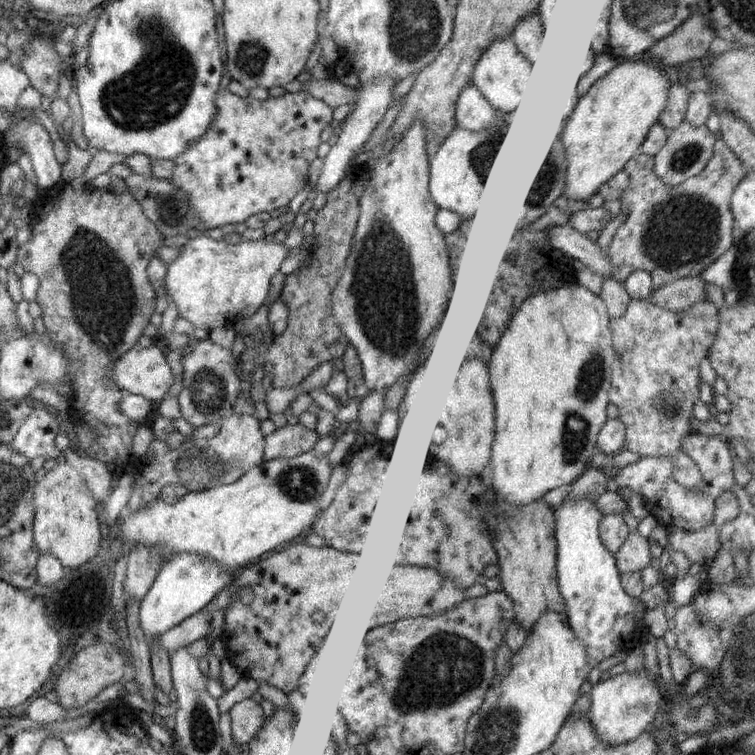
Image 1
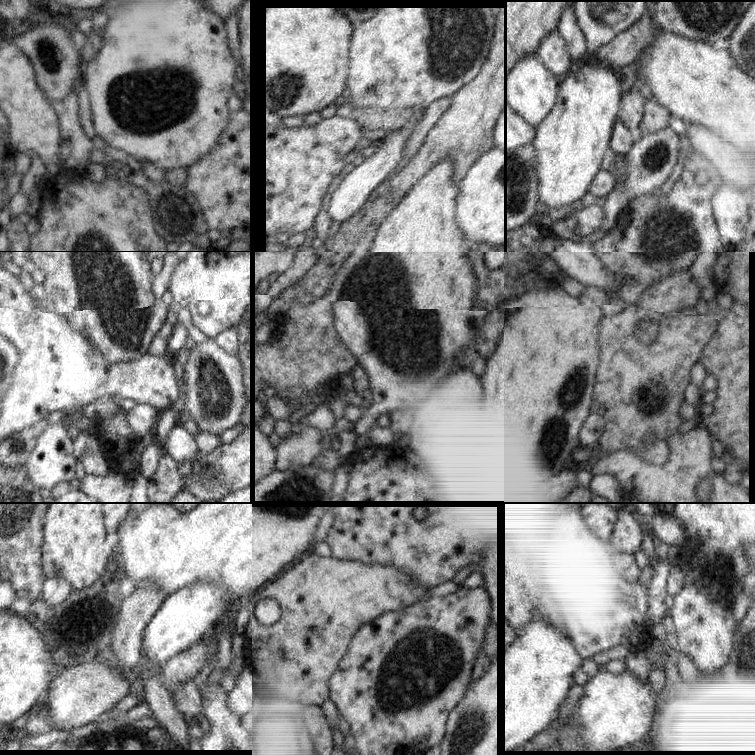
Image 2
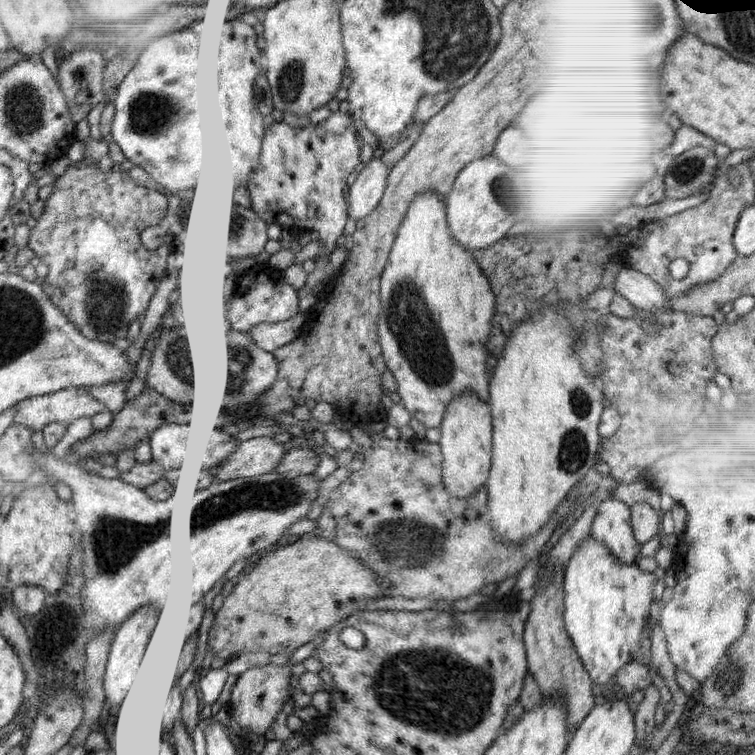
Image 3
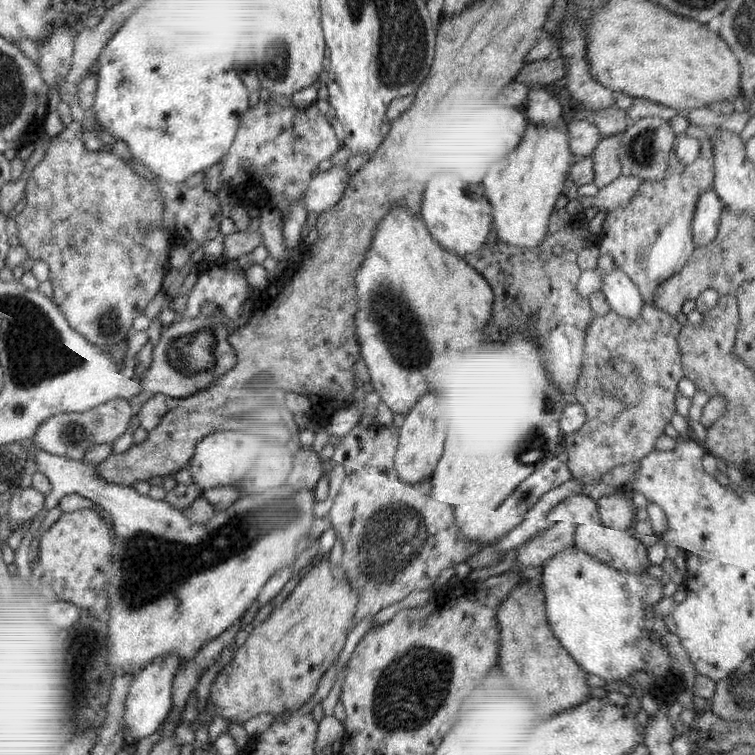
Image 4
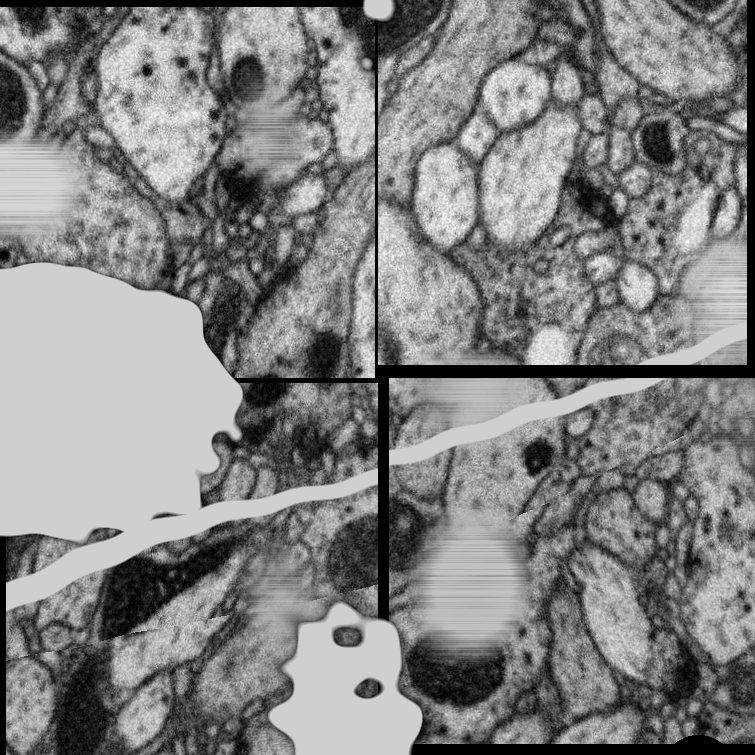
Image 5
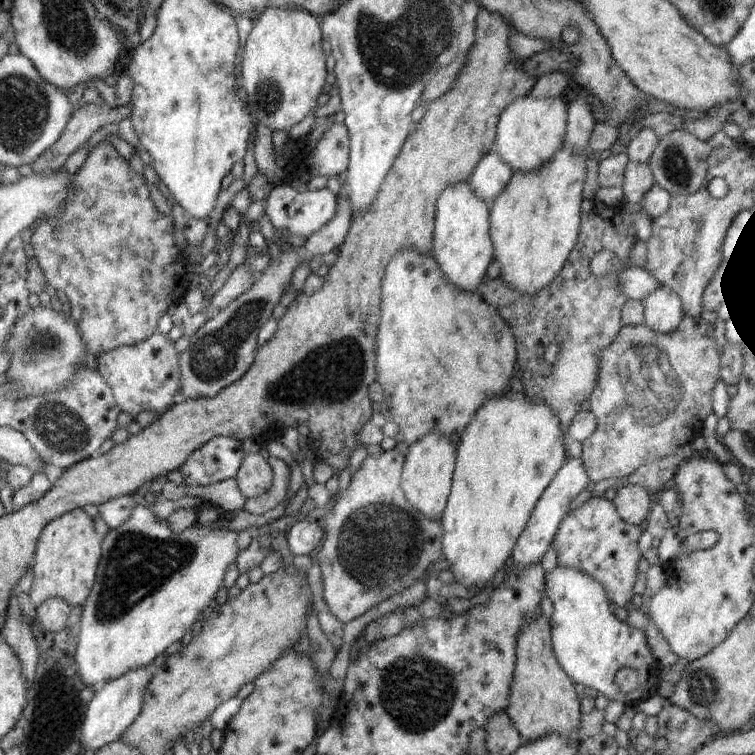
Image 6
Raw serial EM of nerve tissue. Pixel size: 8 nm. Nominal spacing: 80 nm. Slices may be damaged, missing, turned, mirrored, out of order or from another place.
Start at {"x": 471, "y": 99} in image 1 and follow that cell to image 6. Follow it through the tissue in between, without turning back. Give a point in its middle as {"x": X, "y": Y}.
{"x": 492, "y": 174}

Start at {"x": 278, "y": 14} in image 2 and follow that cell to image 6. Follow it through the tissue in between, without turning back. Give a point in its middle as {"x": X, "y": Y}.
{"x": 284, "y": 65}

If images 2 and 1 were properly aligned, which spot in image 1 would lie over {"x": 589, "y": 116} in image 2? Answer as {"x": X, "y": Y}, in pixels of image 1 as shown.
{"x": 619, "y": 120}

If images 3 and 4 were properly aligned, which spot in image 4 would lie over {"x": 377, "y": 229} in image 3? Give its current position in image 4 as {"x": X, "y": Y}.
{"x": 346, "y": 219}

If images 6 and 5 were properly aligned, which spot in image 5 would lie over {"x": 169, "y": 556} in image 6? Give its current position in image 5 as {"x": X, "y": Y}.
{"x": 167, "y": 583}

